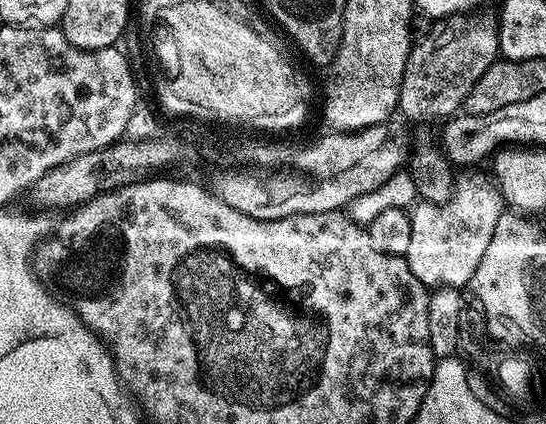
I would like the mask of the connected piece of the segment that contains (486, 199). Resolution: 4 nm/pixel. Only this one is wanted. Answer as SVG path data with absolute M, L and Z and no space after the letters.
M459 181L454 194L442 205L430 205L419 201L409 211L412 224L412 240L408 244L408 252L404 255L406 263L412 268L416 280L420 280L428 288L466 288L480 264L480 256L484 256L488 248L488 240L492 240L492 232L500 217L500 198L497 191L482 182Z

